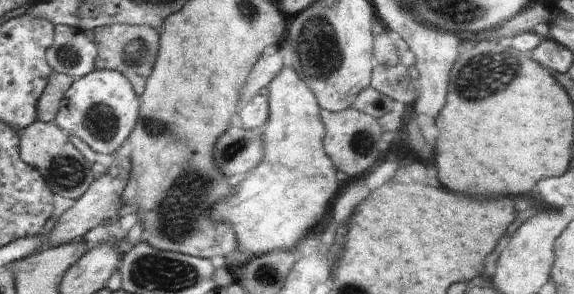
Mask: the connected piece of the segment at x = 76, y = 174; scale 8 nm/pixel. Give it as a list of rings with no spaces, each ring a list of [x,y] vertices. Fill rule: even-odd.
[[[34,120],[20,132],[20,157],[30,167],[38,169],[46,185],[58,195],[73,200],[78,199],[92,185],[95,173],[92,165],[68,139],[68,133],[54,123]]]

